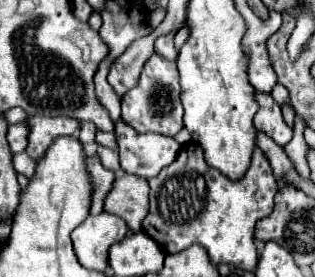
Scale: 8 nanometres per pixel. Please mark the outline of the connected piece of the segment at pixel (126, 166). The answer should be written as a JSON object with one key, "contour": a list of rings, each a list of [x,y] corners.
{"contour":[[[122,119],[116,121],[116,141],[120,149],[122,169],[142,179],[156,177],[162,167],[170,165],[176,159],[180,149],[174,137],[138,133],[128,123],[122,123]]]}

